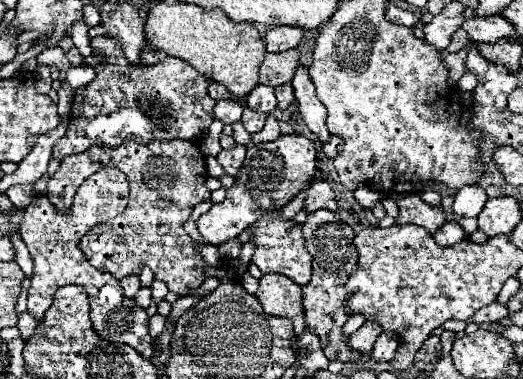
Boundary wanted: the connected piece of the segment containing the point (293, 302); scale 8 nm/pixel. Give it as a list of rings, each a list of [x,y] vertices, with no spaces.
[[[264,274],[260,278],[256,298],[266,314],[292,320],[294,324],[292,348],[298,350],[298,334],[302,334],[308,328],[302,308],[302,286],[280,274]]]

